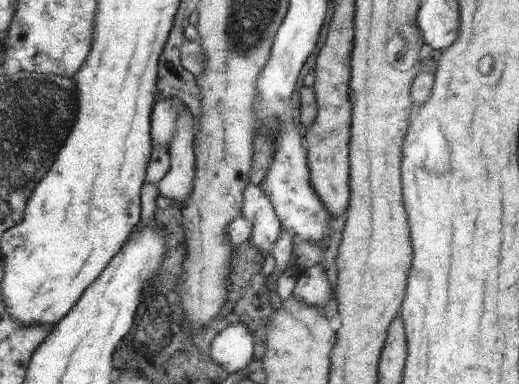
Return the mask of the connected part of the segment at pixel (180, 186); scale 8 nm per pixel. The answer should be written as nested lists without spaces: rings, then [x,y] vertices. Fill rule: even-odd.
[[[182,103],[179,104],[183,109],[179,116],[179,130],[167,149],[171,166],[157,187],[160,194],[169,200],[177,201],[182,207],[193,191],[195,180],[195,153],[193,152],[195,135],[191,113]]]

